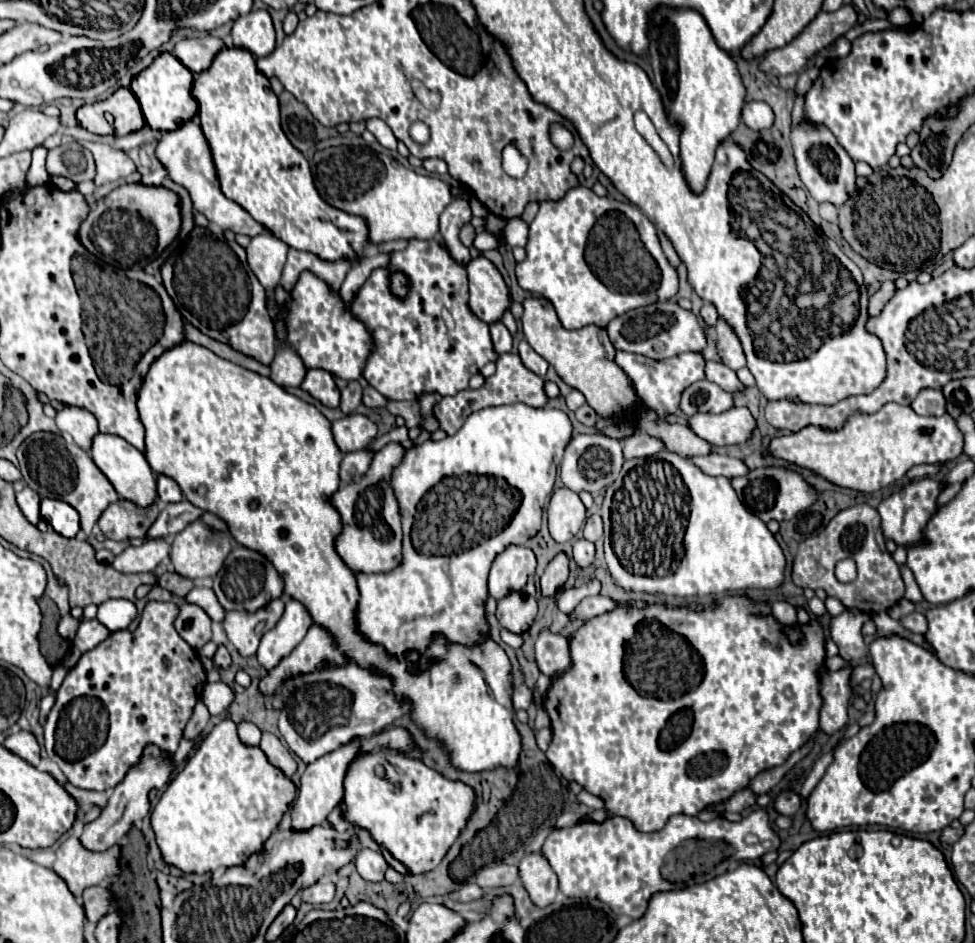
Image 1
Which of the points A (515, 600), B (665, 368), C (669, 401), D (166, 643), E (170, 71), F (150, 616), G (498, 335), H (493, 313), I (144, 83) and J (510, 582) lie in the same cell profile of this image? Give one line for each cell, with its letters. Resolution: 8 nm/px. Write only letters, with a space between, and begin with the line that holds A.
A
B C
D F
E I
G
H
J

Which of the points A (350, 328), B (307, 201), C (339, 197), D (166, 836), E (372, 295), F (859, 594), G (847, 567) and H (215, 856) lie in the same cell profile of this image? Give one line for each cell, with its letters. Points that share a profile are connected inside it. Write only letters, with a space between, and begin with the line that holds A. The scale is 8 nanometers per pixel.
A
B
C
D H
E
F
G

